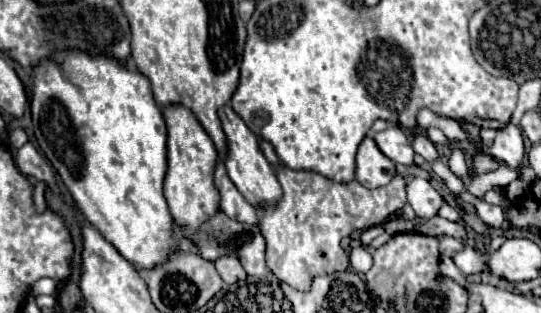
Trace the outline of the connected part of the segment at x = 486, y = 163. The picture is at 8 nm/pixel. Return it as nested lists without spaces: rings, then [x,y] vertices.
[[[481,152],[473,154],[473,170],[475,174],[485,174],[485,172],[495,172],[499,168],[499,162],[491,156],[485,156]]]

